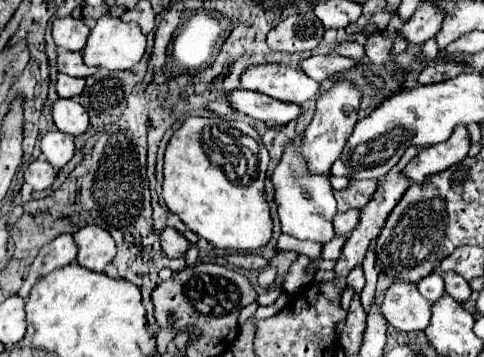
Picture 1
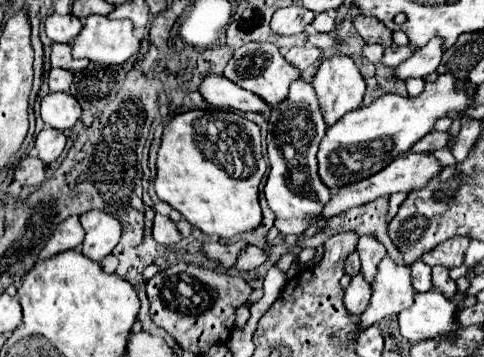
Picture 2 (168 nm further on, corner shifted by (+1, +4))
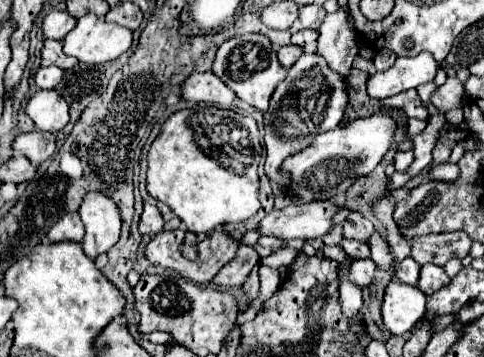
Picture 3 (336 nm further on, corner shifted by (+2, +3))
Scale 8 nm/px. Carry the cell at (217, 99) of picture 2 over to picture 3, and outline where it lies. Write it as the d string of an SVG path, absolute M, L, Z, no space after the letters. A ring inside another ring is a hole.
M211 71L191 73L181 85L181 97L185 101L203 101L225 109L233 109L239 101L239 97L235 97L235 93L231 93L231 89L227 89L227 85L223 85L223 81L219 81Z

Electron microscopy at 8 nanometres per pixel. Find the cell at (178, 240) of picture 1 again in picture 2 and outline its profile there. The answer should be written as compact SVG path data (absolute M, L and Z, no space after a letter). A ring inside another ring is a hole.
M156 212L156 218L154 218L152 236L158 244L176 244L176 242L180 242L180 232L178 232L176 224L168 216L162 216L158 212Z

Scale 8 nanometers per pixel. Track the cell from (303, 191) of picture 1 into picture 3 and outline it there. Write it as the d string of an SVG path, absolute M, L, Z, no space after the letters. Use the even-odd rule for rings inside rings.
M303 53L299 61L289 69L287 77L275 89L269 109L265 113L265 173L275 181L275 197L295 201L289 193L291 173L283 171L281 165L287 157L303 151L315 133L323 133L329 127L335 127L343 119L343 109L347 105L347 87L339 73L333 73L323 57L317 53Z

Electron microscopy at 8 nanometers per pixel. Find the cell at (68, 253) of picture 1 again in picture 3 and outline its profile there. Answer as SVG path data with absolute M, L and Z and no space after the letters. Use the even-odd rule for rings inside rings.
M65 213L47 233L51 243L61 243L61 241L75 241L81 243L83 241L83 223L79 219L79 213Z

